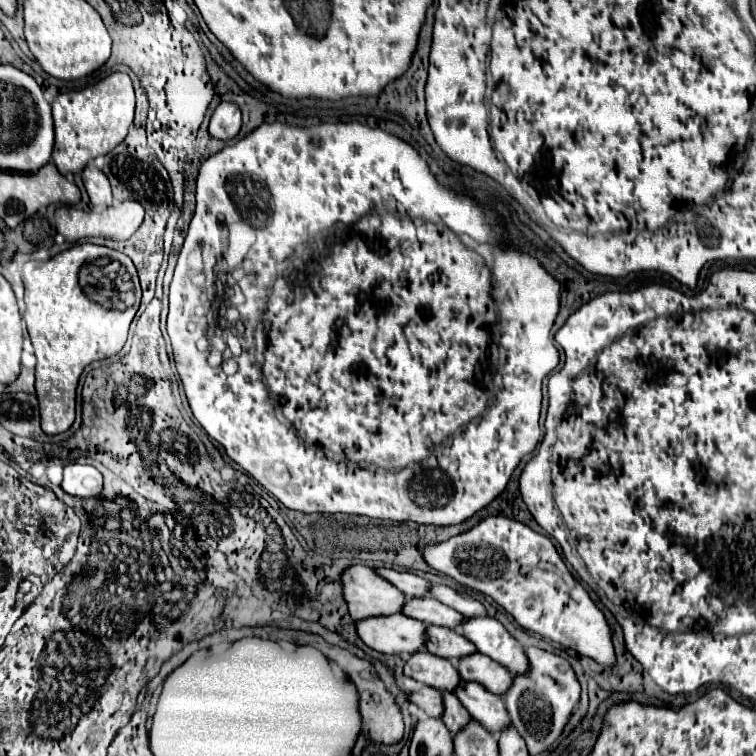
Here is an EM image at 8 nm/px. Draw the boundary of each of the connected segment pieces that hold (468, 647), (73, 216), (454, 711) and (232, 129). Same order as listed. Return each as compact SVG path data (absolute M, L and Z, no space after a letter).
M428 627L428 643L426 649L432 655L444 657L444 659L462 659L466 655L476 653L476 647L458 631L444 629L444 627Z
M134 199L122 201L114 207L106 207L104 211L80 211L68 205L62 205L56 209L56 229L70 243L78 239L86 239L86 237L110 237L118 241L130 239L136 233L136 229L142 225L142 221L144 221L144 207Z
M444 693L444 707L446 707L446 711L444 711L442 721L452 735L462 731L470 723L470 719L472 719L470 713L460 705L460 701L454 693Z
M222 103L216 107L216 115L210 119L210 135L216 139L232 139L240 131L240 109L232 103Z

